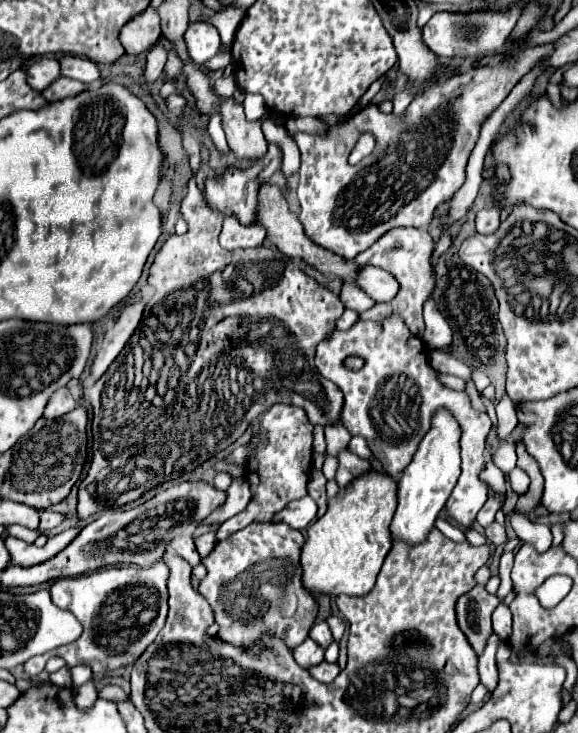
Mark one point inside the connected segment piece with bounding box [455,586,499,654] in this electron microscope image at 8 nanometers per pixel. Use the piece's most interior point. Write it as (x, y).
(473, 609)

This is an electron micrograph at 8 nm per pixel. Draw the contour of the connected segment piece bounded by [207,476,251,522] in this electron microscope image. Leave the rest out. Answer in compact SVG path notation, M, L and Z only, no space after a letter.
M239 476L233 480L233 484L227 488L227 502L215 510L215 514L211 514L207 520L209 522L225 522L227 518L239 514L241 510L245 510L245 506L251 500L251 488L245 476Z

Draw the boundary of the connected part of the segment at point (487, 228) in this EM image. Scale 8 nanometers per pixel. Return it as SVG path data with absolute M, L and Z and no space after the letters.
M485 208L485 210L477 212L475 226L477 226L479 234L493 234L499 228L499 224L501 224L501 218L499 218L497 208Z

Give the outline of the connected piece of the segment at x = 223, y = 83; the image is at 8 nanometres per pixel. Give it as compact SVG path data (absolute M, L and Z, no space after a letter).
M229 76L229 78L219 78L219 80L215 82L215 92L217 92L219 96L233 96L235 90L237 90L237 84L235 84L233 76Z

